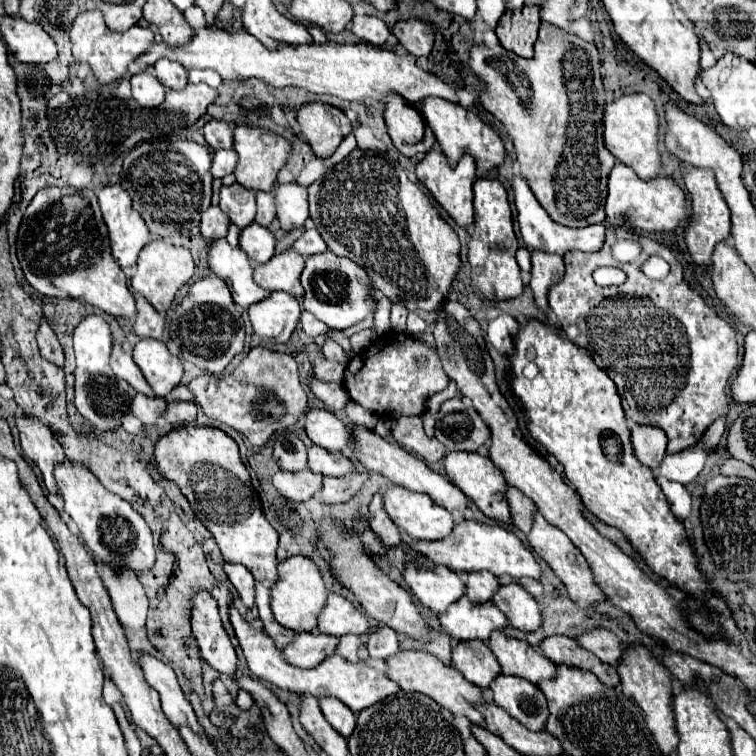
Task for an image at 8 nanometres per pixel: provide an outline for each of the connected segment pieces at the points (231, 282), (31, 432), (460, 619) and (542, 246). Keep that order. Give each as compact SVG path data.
M217 239L211 243L207 255L211 271L221 277L233 295L233 301L241 307L249 307L257 301L263 301L269 291L261 289L253 279L253 267L247 253L239 247L231 247L225 239Z
M23 415L17 417L17 429L19 429L21 449L23 449L25 457L31 459L39 467L47 491L57 493L59 485L53 477L53 469L55 469L55 465L61 463L63 449L57 443L57 439L53 437L53 431L47 425L43 425L41 421L29 419Z
M467 597L453 603L445 613L439 615L443 631L457 641L487 641L493 631L503 631L509 625L505 613L493 603L473 605Z
M513 175L513 193L515 193L515 205L517 205L517 221L519 221L519 231L523 241L527 243L529 249L539 249L545 253L557 253L557 255L565 255L571 249L579 249L579 251L599 251L603 247L605 241L605 225L589 225L583 229L571 229L565 225L555 223L547 211L539 205L539 201L535 199L535 195L531 193L527 181L521 175Z

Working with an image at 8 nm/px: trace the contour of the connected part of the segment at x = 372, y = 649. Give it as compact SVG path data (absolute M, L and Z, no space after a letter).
M379 627L369 635L367 649L375 659L389 659L399 651L399 637L391 627Z

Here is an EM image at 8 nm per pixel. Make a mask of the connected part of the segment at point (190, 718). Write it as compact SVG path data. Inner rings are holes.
M141 655L139 663L145 671L147 683L159 693L161 707L163 707L167 719L175 725L175 729L189 727L197 735L205 733L197 721L193 709L191 709L191 703L187 701L187 697L181 691L181 685L177 681L175 671L151 655Z

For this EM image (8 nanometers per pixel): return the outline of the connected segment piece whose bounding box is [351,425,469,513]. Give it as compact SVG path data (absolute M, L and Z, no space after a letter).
M351 427L353 429L353 441L355 441L355 455L357 459L369 469L369 471L375 471L375 473L381 473L383 477L387 477L391 483L395 485L401 485L401 487L407 487L411 491L419 491L419 493L427 493L437 505L445 507L447 511L459 511L459 513L465 513L467 511L467 503L469 499L463 495L463 491L459 487L455 487L453 483L449 483L443 475L431 471L419 457L415 457L413 453L405 451L403 447L399 447L397 443L391 443L391 441L385 441L381 439L375 431L369 431L365 427Z

